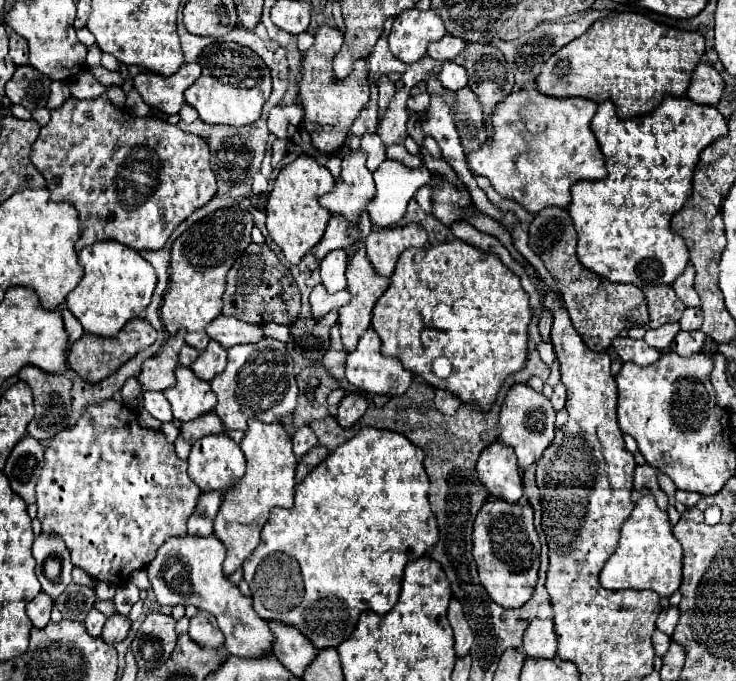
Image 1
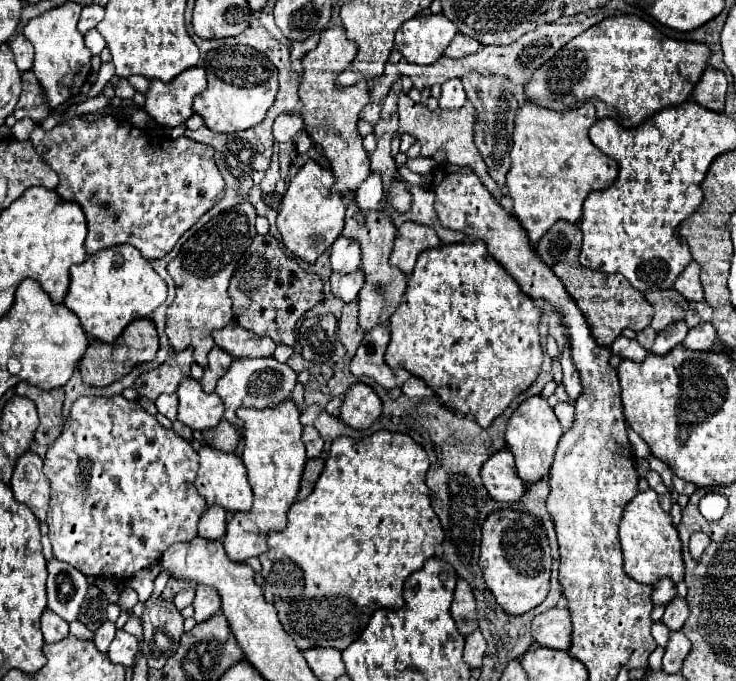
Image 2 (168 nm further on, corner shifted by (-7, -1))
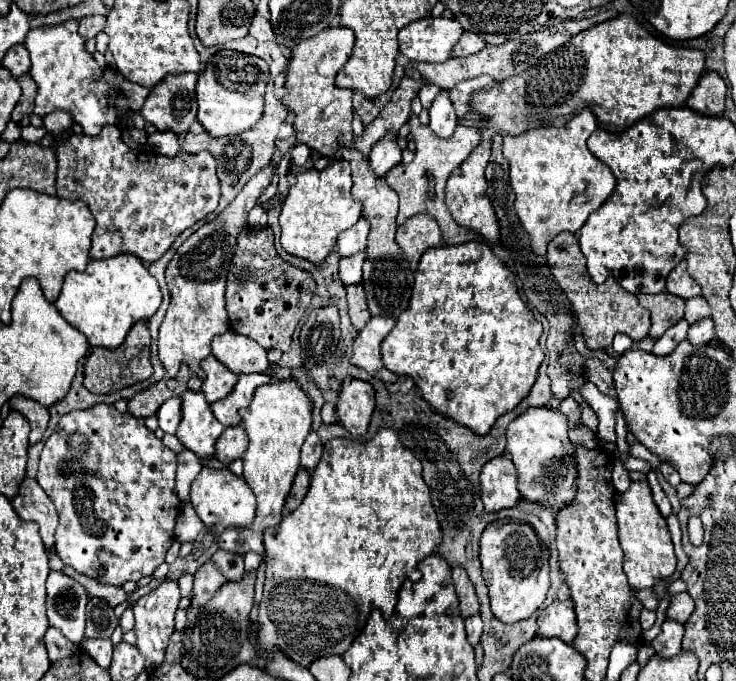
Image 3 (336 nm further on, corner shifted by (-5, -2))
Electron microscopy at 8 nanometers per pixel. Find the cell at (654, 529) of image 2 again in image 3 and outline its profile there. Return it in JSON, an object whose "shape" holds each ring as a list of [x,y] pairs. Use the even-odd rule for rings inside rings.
{"shape":[[[647,480],[633,482],[627,492],[617,496],[617,524],[619,542],[625,552],[623,570],[631,588],[651,588],[657,578],[669,578],[675,574],[677,556],[673,552],[673,542],[667,530],[667,522],[653,502]]]}

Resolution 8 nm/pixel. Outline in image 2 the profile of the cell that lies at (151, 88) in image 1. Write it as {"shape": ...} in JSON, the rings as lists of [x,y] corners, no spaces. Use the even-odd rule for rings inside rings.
{"shape":[[[201,67],[179,73],[173,81],[151,81],[145,95],[145,111],[165,127],[183,125],[193,115],[193,99],[205,91],[205,71]]]}

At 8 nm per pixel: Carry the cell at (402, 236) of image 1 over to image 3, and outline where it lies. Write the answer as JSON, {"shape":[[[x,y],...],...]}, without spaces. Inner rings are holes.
{"shape":[[[427,214],[413,216],[411,220],[407,220],[407,224],[401,224],[397,228],[395,240],[397,240],[397,246],[401,248],[405,260],[409,262],[409,270],[413,270],[413,272],[417,270],[417,262],[419,262],[421,254],[443,242],[437,222]]]}

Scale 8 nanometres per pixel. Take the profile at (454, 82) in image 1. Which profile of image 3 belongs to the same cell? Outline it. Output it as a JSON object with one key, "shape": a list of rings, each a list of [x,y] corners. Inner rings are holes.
{"shape":[[[441,90],[433,102],[433,106],[429,108],[429,128],[437,134],[437,136],[451,136],[451,132],[457,126],[457,114],[455,114],[455,106],[451,102],[449,90]]]}

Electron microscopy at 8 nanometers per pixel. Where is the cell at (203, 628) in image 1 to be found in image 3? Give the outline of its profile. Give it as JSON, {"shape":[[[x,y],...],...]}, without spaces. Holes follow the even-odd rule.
{"shape":[[[211,562],[203,564],[197,572],[195,572],[195,586],[193,586],[193,594],[191,594],[191,606],[197,610],[201,606],[205,606],[223,586],[223,574],[215,572],[215,568],[211,568]]]}

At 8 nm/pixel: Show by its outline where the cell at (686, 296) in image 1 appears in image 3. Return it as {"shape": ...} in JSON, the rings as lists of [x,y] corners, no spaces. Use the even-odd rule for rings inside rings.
{"shape":[[[685,260],[667,276],[667,292],[675,294],[675,296],[681,296],[685,300],[701,294],[701,288],[697,286],[697,282],[687,272],[687,262]]]}

